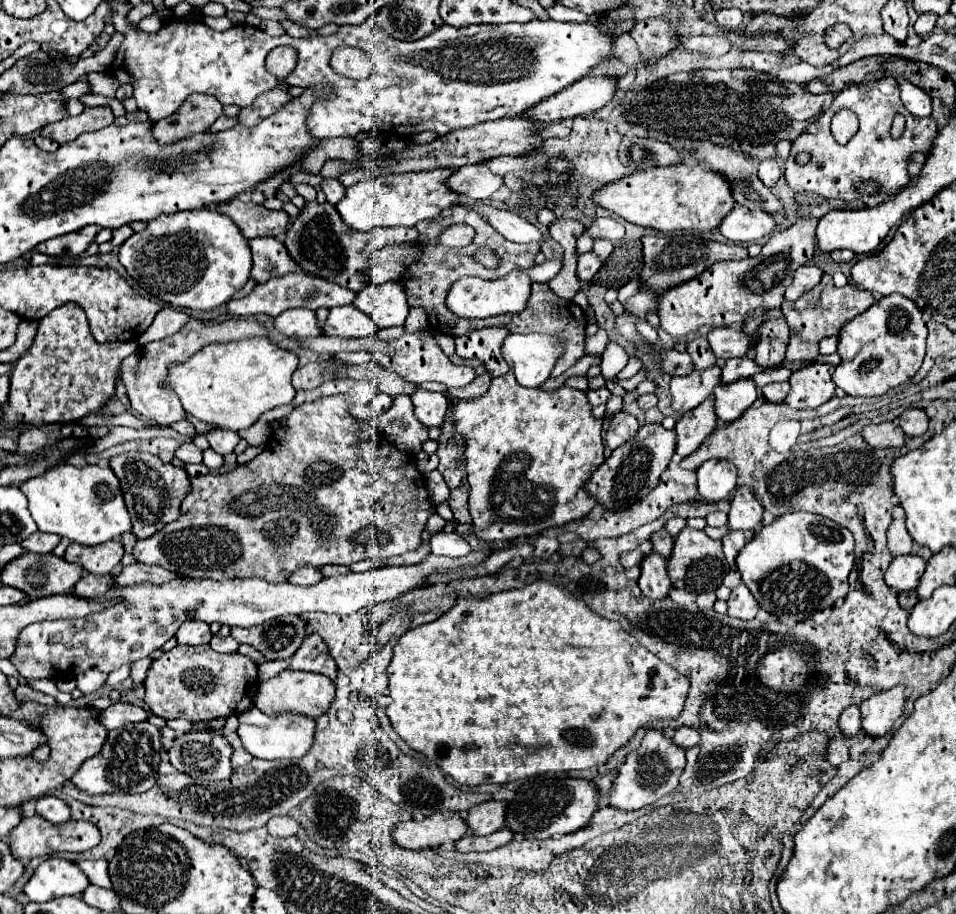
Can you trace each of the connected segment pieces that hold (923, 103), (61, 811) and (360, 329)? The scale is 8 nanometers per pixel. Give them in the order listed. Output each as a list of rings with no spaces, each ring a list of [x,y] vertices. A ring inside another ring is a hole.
[[[900,81],[900,99],[914,117],[928,117],[932,113],[932,101],[928,93],[920,91],[908,81]]]
[[[56,795],[40,797],[36,803],[36,813],[52,823],[66,823],[70,819],[70,807]]]
[[[342,305],[330,309],[324,333],[342,337],[370,337],[376,333],[376,325],[354,305]]]

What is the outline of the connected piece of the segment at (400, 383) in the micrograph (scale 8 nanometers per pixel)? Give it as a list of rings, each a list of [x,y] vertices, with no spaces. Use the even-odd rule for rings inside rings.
[[[384,369],[384,375],[378,383],[378,389],[384,391],[386,395],[390,397],[396,397],[396,395],[412,395],[416,391],[416,385],[412,383],[406,383],[404,379],[400,379],[400,375],[396,375],[394,371],[388,371]]]

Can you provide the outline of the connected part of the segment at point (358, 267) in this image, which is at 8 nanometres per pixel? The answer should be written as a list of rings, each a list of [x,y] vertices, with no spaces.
[[[310,201],[306,207],[300,211],[294,223],[286,229],[286,239],[284,245],[290,253],[290,257],[310,275],[324,277],[328,281],[334,281],[354,293],[358,293],[368,279],[364,277],[368,259],[372,253],[386,245],[394,243],[416,243],[418,231],[406,229],[406,227],[394,227],[394,229],[372,229],[368,233],[352,231],[350,227],[344,227],[344,221],[340,219],[338,211],[330,203],[318,203]]]

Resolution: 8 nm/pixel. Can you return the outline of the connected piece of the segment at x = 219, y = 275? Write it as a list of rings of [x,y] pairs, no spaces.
[[[198,209],[198,211],[184,211],[176,215],[160,215],[158,219],[150,221],[144,231],[134,233],[118,251],[120,263],[126,271],[136,279],[136,283],[146,289],[150,295],[166,301],[174,307],[182,309],[198,309],[210,311],[214,307],[224,305],[250,277],[252,257],[248,251],[248,241],[242,239],[240,229],[232,219],[220,215],[216,209]]]

